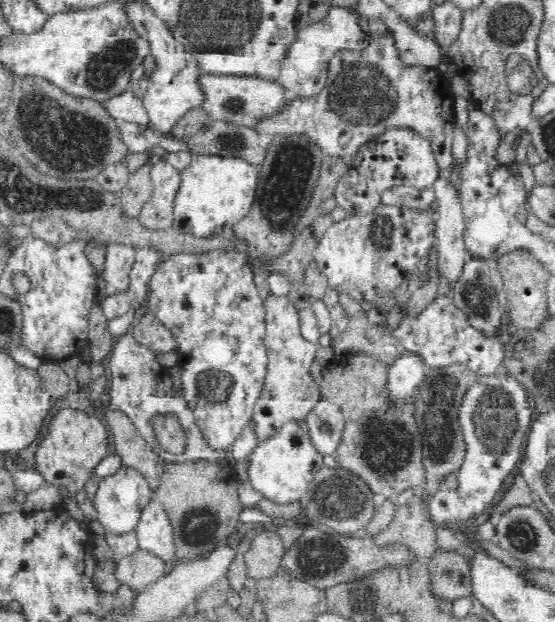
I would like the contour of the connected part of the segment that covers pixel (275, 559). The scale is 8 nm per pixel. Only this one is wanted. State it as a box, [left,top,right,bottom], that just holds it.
[244,528,284,581]

